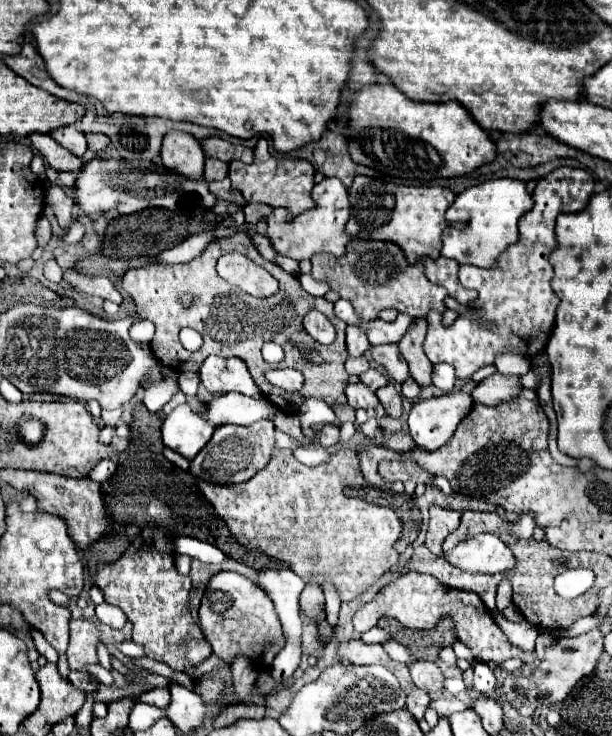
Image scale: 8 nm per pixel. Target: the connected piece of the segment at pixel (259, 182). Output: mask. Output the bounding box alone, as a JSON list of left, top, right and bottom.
[229,139,315,217]

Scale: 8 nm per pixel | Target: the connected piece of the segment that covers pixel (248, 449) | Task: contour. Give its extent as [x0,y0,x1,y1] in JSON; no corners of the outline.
[191,419,275,485]

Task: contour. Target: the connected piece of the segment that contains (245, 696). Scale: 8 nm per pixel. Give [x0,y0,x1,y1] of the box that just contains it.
[231,657,263,705]

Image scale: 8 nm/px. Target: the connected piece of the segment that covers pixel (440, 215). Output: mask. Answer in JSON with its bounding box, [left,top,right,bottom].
[347,175,455,263]

